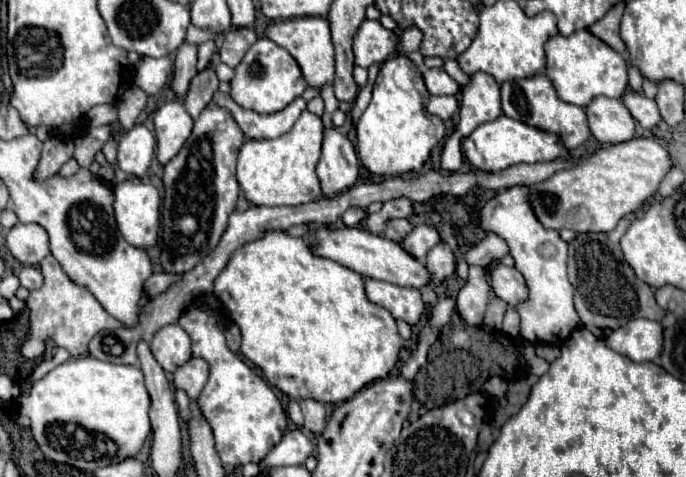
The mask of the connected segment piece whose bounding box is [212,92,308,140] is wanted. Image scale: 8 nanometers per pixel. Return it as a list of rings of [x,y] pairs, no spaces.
[[[216,92],[212,98],[218,106],[228,108],[234,114],[234,120],[238,122],[238,126],[242,128],[246,138],[278,138],[282,134],[286,134],[296,118],[300,116],[300,112],[306,108],[306,100],[304,98],[296,98],[294,102],[290,102],[284,110],[274,112],[274,114],[258,114],[254,110],[246,110],[242,106],[238,106],[228,94],[224,92]]]

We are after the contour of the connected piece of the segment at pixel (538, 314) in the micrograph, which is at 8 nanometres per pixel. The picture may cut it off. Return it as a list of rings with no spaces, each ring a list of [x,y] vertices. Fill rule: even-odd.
[[[514,186],[496,198],[488,200],[480,212],[480,228],[490,230],[508,242],[510,254],[516,260],[516,270],[524,276],[528,286],[528,298],[524,308],[516,308],[520,316],[520,336],[532,344],[562,346],[570,332],[580,324],[580,318],[572,304],[572,284],[566,274],[568,244],[556,230],[546,230],[534,216],[528,204],[528,188]]]

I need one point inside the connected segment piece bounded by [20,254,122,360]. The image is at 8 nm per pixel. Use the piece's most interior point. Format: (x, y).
(69, 315)

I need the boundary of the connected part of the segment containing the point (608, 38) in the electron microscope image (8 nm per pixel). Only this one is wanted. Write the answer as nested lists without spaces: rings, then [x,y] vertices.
[[[624,2],[616,4],[602,20],[598,20],[596,24],[592,24],[592,26],[588,28],[594,36],[598,36],[600,40],[604,40],[610,48],[614,48],[614,50],[620,52],[620,54],[626,54],[626,44],[622,42],[622,38],[620,38],[620,34],[618,34],[618,24],[620,24],[620,20],[622,20],[624,6],[626,6]]]

